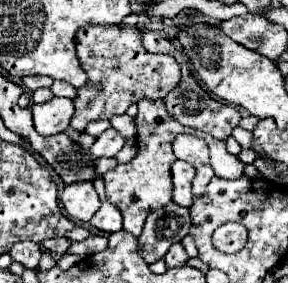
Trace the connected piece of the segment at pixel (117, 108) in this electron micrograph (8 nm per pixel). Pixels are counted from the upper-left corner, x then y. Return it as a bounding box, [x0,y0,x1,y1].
[71,26,181,132]

